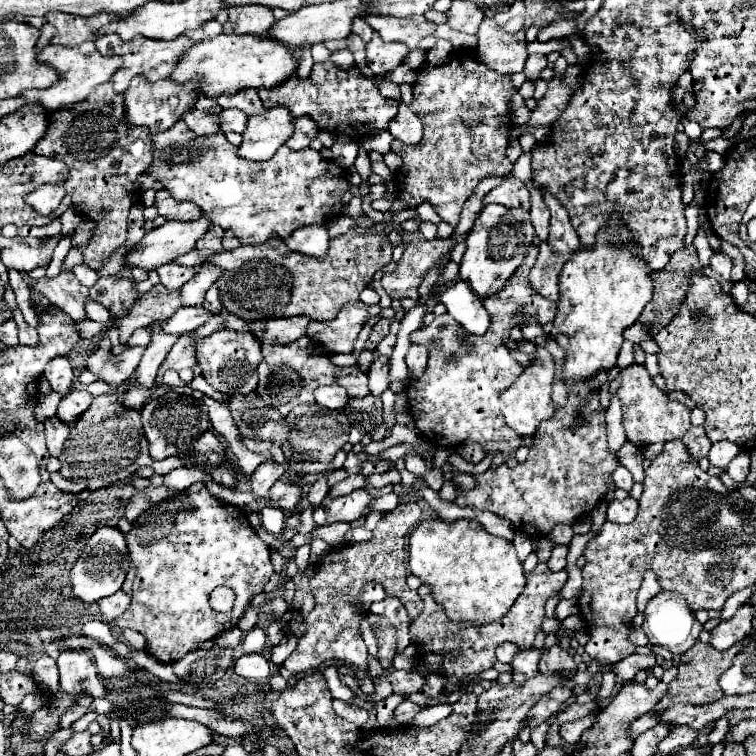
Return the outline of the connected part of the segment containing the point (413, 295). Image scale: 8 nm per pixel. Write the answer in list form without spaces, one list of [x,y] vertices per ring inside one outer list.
[[[405,232],[403,240],[407,240],[403,258],[399,260],[395,272],[385,274],[381,278],[381,284],[391,298],[419,300],[417,288],[423,276],[427,274],[431,266],[439,266],[443,264],[443,260],[447,260],[451,248],[455,246],[455,240],[451,238],[425,240],[421,232],[415,232],[415,234]]]

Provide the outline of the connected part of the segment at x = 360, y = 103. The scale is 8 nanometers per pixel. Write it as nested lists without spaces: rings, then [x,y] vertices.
[[[315,64],[307,80],[291,76],[279,88],[265,92],[265,108],[279,104],[291,110],[291,116],[311,116],[321,130],[331,134],[347,134],[351,138],[361,138],[369,130],[385,130],[389,120],[395,118],[399,102],[393,98],[383,98],[377,90],[377,80],[361,74],[357,66],[343,70],[333,64]]]

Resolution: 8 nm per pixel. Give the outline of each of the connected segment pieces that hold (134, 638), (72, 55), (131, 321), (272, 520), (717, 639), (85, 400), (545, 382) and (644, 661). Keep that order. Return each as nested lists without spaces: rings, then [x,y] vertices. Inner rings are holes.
[[[127,628],[122,631],[122,635],[133,649],[144,650],[146,648],[146,640],[139,632]]]
[[[83,42],[83,44],[73,46],[73,48],[47,46],[45,50],[41,50],[37,54],[37,58],[41,62],[53,66],[61,74],[61,80],[57,84],[53,84],[51,88],[25,92],[27,102],[39,102],[47,112],[55,112],[55,110],[61,110],[61,108],[67,108],[71,104],[85,100],[85,96],[89,96],[89,92],[93,92],[93,88],[109,82],[113,72],[121,66],[121,56],[101,56],[93,42]]]
[[[163,284],[153,286],[149,292],[145,292],[131,312],[123,320],[115,320],[115,326],[121,330],[121,344],[129,340],[129,336],[143,326],[149,326],[155,320],[163,320],[173,316],[173,312],[181,306],[179,292],[177,290],[167,290]]]
[[[267,506],[261,512],[262,527],[270,534],[280,536],[284,530],[285,515],[279,507]]]
[[[743,604],[731,620],[721,622],[717,628],[711,630],[711,646],[717,650],[727,650],[735,642],[745,640],[753,630],[753,610]]]
[[[71,390],[69,396],[61,398],[57,418],[61,418],[67,424],[73,424],[73,420],[77,420],[91,406],[91,400],[93,396],[85,390]]]
[[[537,348],[533,356],[535,364],[527,366],[525,372],[515,380],[505,392],[501,392],[501,414],[507,422],[509,428],[513,428],[521,436],[533,436],[537,426],[543,420],[549,420],[555,412],[555,406],[551,402],[551,386],[553,386],[553,374],[555,374],[555,364],[551,354],[545,348]]]
[[[631,654],[627,658],[623,658],[621,662],[615,664],[615,672],[621,680],[625,682],[631,682],[635,678],[635,674],[639,670],[645,670],[645,672],[651,672],[651,668],[655,666],[655,654],[647,654],[647,656],[641,656],[641,654]]]

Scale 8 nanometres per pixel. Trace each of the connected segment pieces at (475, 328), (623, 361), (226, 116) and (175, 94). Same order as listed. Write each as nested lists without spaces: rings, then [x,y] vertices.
[[[457,280],[451,286],[439,286],[435,296],[467,332],[483,334],[489,328],[489,312],[469,284]]]
[[[629,340],[623,342],[623,348],[621,348],[621,352],[619,352],[617,364],[619,364],[621,368],[627,368],[629,364],[633,364],[633,344],[631,344]]]
[[[237,108],[223,110],[223,112],[221,112],[219,126],[221,126],[223,132],[237,132],[237,134],[243,134],[243,132],[245,132],[245,124],[247,124],[245,112],[241,112],[241,110],[237,110]]]
[[[135,76],[125,90],[125,114],[131,124],[137,126],[149,126],[151,132],[167,130],[175,122],[183,120],[183,116],[197,104],[201,98],[201,78],[193,78],[187,82],[175,82],[173,78],[163,78],[157,82],[145,80],[145,76]]]

